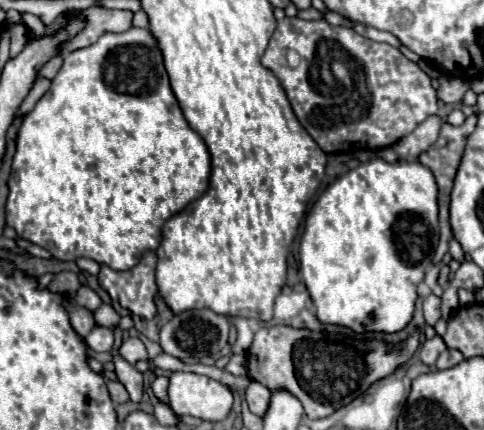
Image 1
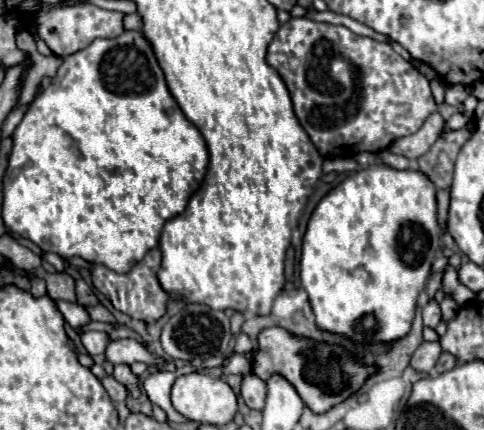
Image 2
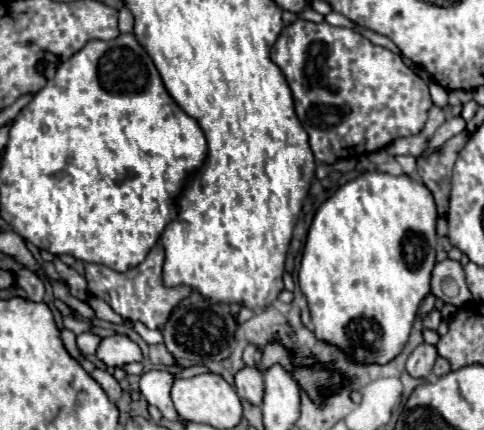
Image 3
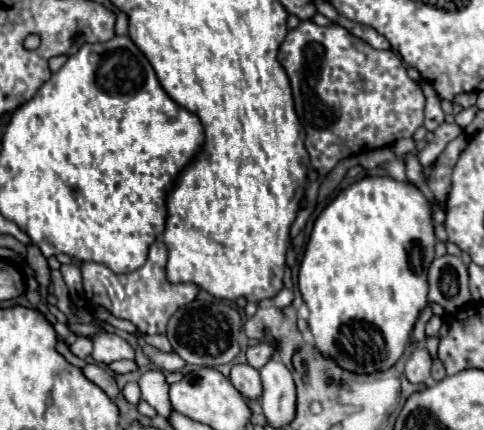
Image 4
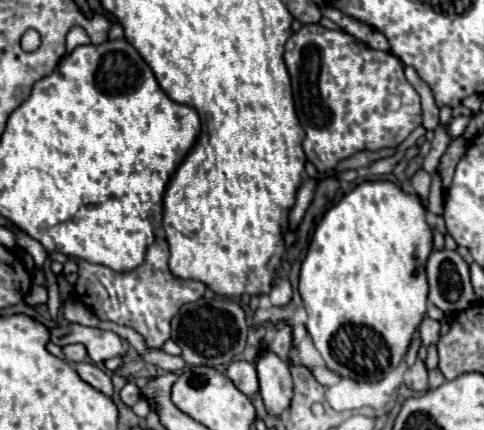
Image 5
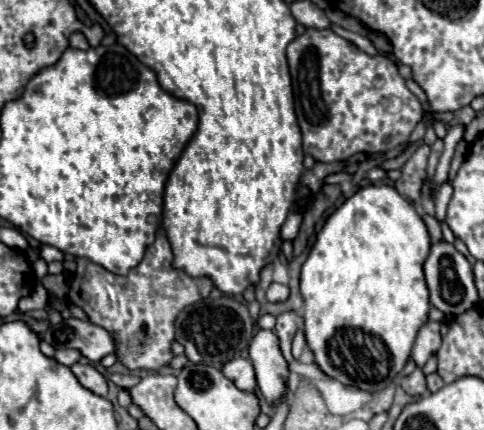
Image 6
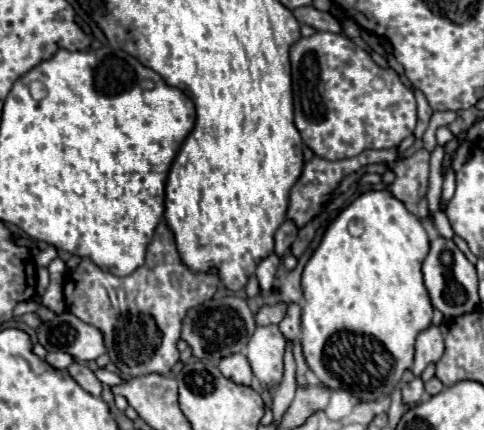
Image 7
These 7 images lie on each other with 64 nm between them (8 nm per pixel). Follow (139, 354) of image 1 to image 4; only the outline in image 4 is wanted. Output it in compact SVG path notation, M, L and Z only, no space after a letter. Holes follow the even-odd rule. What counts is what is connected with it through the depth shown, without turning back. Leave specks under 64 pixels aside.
M100 332L100 334L92 334L88 338L92 340L92 346L94 346L92 358L98 364L110 364L110 362L120 360L120 358L134 360L132 346L114 332Z

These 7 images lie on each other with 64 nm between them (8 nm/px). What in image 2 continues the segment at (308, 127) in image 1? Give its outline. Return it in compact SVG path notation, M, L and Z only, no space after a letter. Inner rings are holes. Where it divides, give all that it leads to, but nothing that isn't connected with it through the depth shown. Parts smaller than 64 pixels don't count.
M292 18L276 32L268 46L266 60L272 68L278 70L284 84L288 86L294 112L322 158L352 158L360 152L382 152L396 138L418 132L424 120L436 112L428 80L410 62L396 54L390 44L358 36L344 26L320 24L310 18ZM290 58L296 58L300 64L292 68ZM380 86L390 86L384 92L384 100L388 100L384 106L376 104L376 88Z

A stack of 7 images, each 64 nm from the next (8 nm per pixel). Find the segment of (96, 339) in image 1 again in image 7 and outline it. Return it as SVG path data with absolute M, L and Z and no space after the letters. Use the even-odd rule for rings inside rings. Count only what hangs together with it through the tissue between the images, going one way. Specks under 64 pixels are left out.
M48 352L44 360L46 360L52 368L56 368L56 370L66 370L66 368L74 362L72 356L68 356L66 352Z

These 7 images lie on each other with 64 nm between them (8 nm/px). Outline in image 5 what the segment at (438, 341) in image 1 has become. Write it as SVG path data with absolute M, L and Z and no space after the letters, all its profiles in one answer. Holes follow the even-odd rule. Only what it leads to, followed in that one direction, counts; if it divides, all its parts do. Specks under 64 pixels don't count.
M416 360L416 364L404 372L404 384L416 392L428 390L428 370L426 370L424 362Z

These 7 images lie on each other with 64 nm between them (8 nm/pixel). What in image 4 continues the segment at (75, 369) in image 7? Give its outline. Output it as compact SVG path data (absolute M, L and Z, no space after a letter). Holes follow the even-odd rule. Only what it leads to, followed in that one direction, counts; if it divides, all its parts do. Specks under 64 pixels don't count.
M86 364L86 366L82 368L82 374L84 374L90 382L94 382L98 388L102 388L112 400L118 396L120 390L118 390L114 378L112 378L104 368L100 368L100 366L96 366L96 364Z

